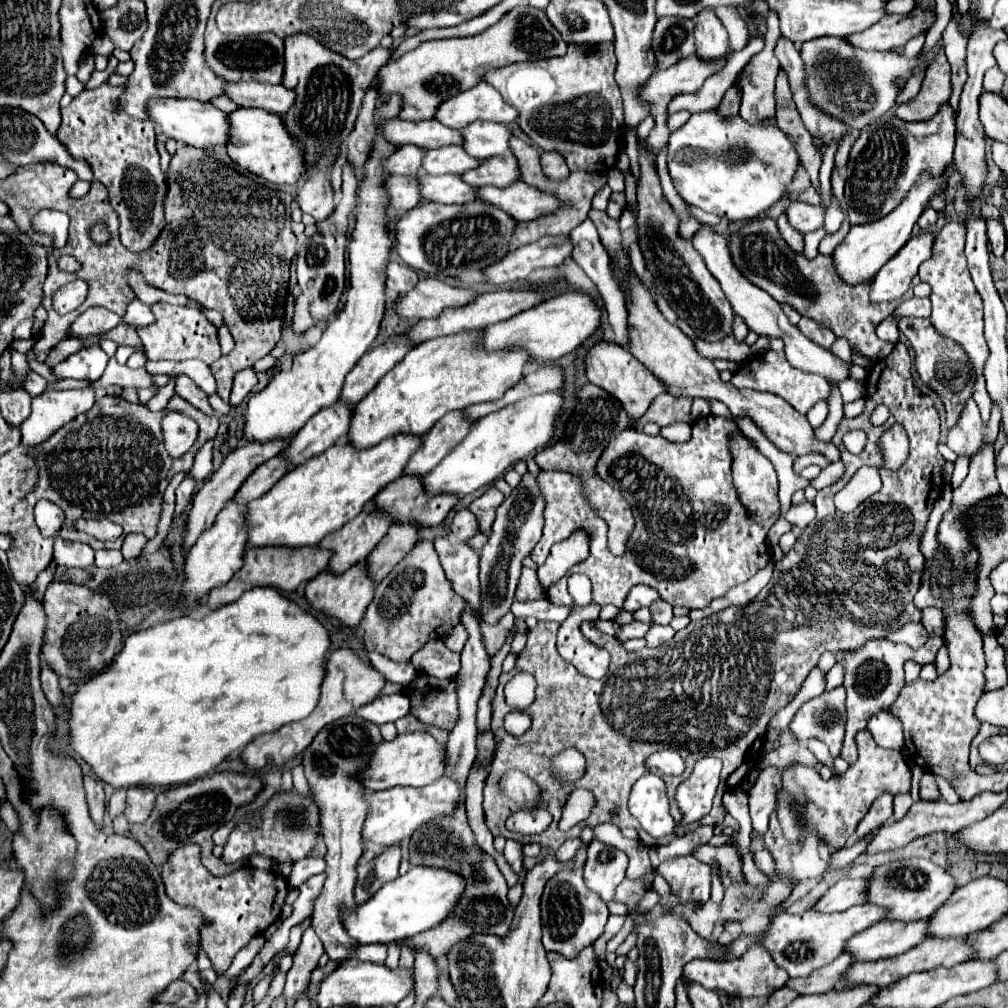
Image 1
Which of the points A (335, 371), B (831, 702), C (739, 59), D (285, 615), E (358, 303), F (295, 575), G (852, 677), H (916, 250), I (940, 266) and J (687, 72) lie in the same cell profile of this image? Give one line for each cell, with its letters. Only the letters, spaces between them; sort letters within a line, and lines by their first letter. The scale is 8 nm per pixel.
A E
B
C
D
F
G
H
I
J

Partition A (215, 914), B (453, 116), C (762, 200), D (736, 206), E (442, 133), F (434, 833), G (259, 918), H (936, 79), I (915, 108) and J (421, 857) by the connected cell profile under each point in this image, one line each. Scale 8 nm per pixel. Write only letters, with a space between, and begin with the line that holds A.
A G
B
C D
E
F J
H I

